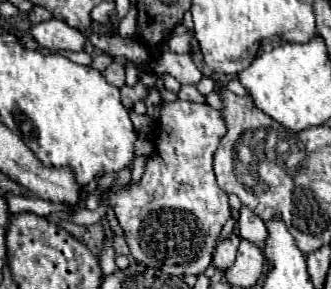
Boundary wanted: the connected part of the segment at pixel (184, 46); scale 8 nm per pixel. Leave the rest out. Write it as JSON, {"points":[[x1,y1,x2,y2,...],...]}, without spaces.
{"points":[[188,31,184,36,176,36,172,33,167,41,172,52,184,54,189,53,190,44,193,38,193,34]]}

